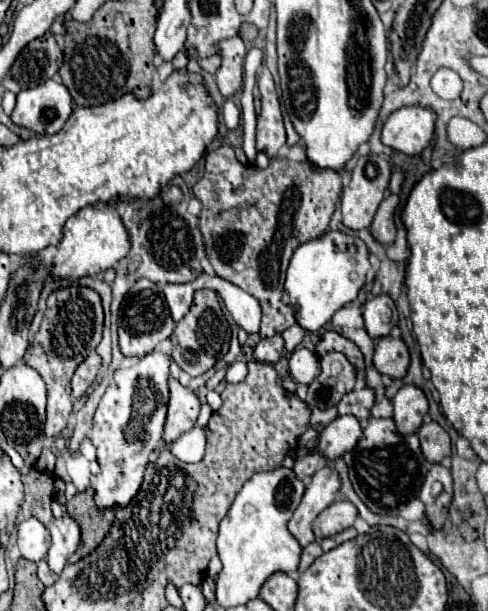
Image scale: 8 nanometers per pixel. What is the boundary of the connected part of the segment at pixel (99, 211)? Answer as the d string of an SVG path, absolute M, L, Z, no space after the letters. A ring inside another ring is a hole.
M95 203L87 209L81 209L65 223L63 239L57 245L57 255L53 257L49 277L53 277L55 281L61 279L77 281L87 275L97 277L103 271L115 267L127 253L129 253L127 229L123 229L123 223L117 215L117 205Z

